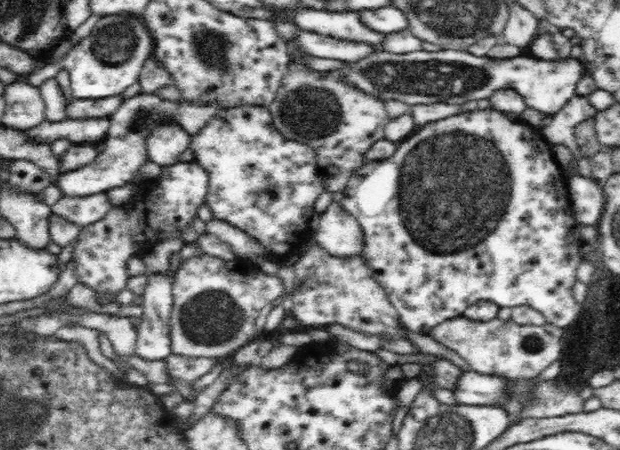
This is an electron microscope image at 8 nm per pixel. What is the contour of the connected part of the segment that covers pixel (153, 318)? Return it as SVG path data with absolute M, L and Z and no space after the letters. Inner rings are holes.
M153 274L148 277L145 293L142 296L142 315L133 322L135 354L148 361L162 361L171 350L171 311L173 308L172 284L167 275Z

